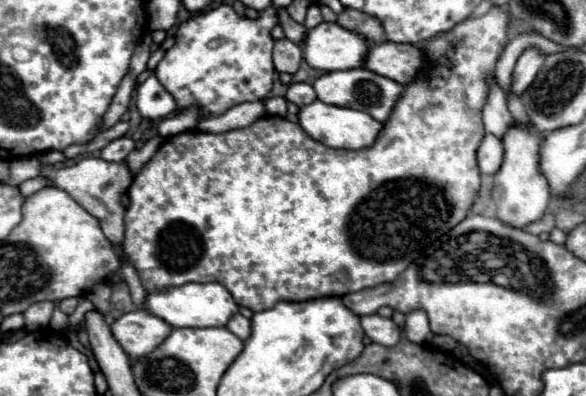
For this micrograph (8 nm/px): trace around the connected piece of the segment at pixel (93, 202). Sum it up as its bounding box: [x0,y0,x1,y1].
[39,157,133,247]

